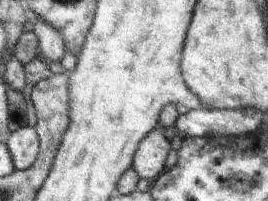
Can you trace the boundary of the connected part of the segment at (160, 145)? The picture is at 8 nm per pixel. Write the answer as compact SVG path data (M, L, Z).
M163 130L148 133L139 145L132 165L137 170L139 178L151 181L161 176L168 152L170 142L164 137Z

